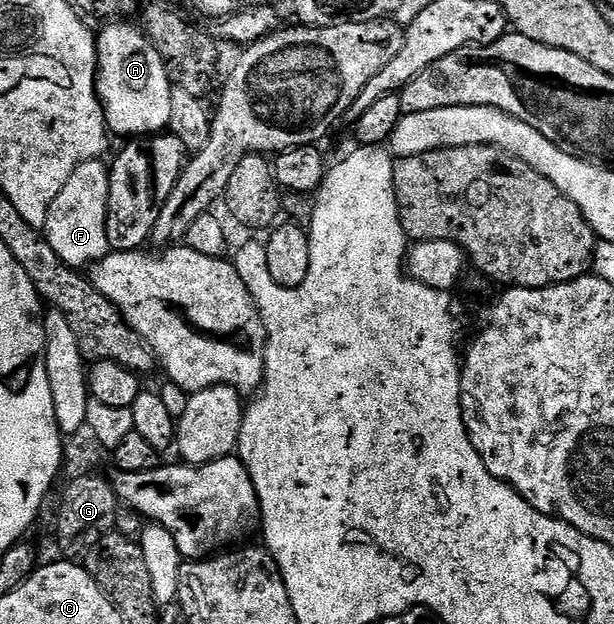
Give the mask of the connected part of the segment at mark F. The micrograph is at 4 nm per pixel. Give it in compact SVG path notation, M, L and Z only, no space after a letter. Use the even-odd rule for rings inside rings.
M95 160L78 166L60 196L52 200L52 208L48 208L44 237L66 266L89 268L111 253L106 231L110 166L104 163Z

